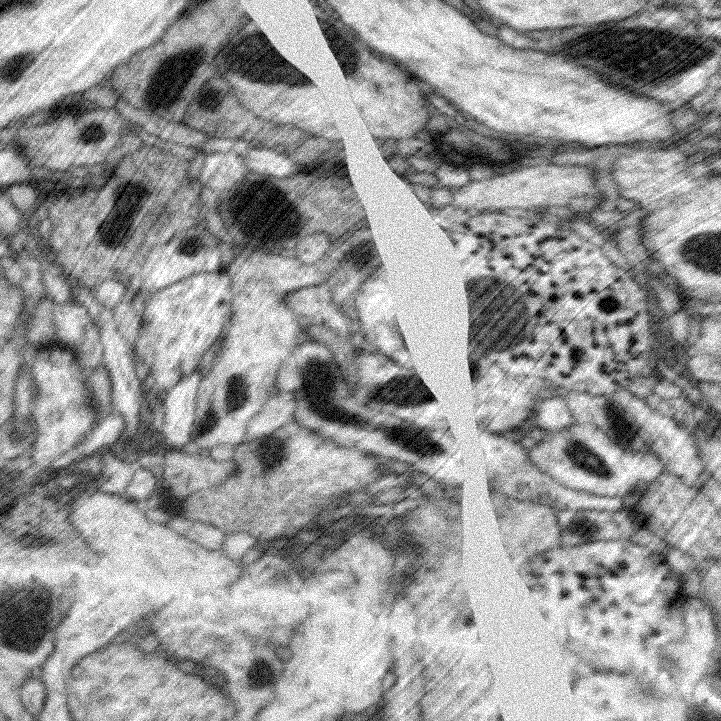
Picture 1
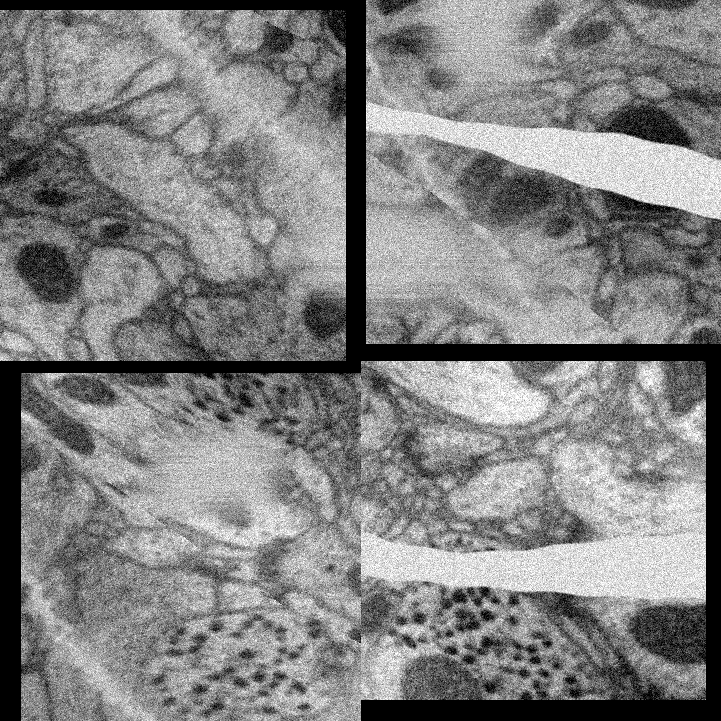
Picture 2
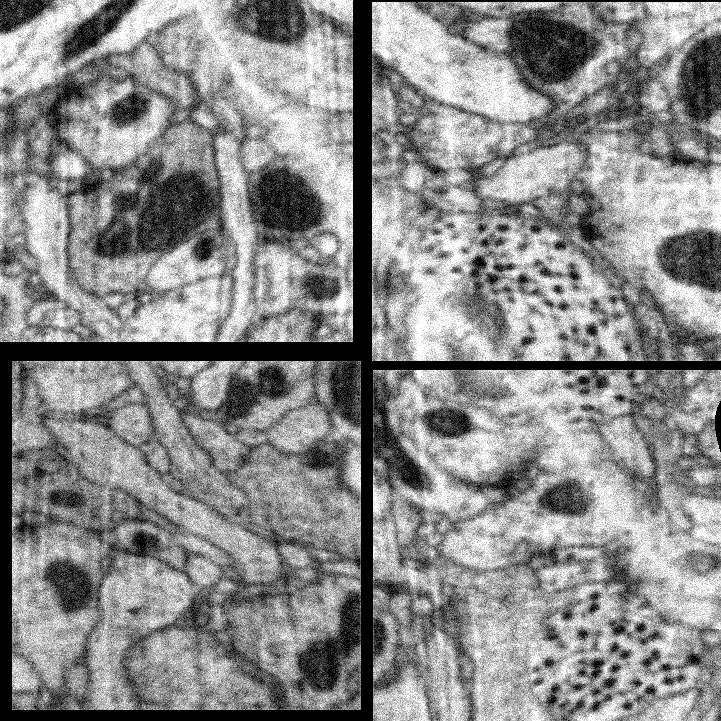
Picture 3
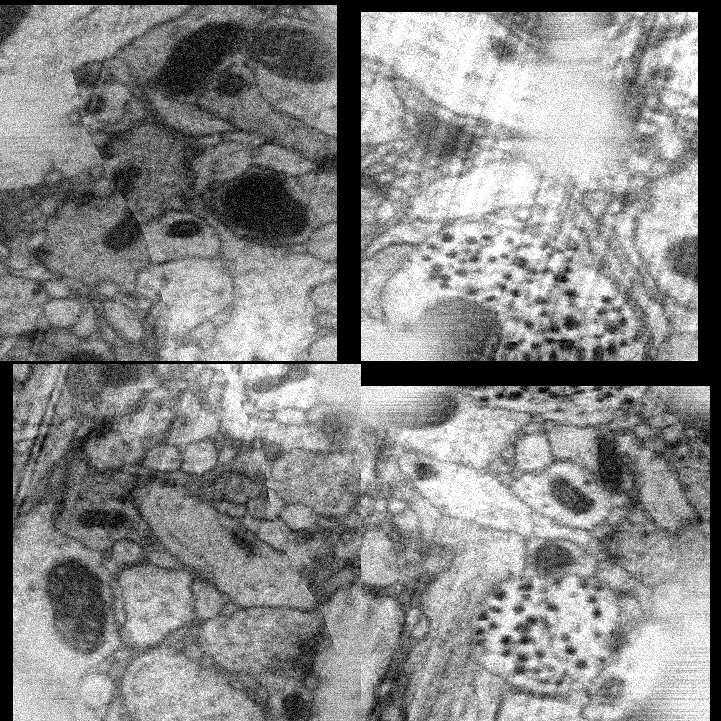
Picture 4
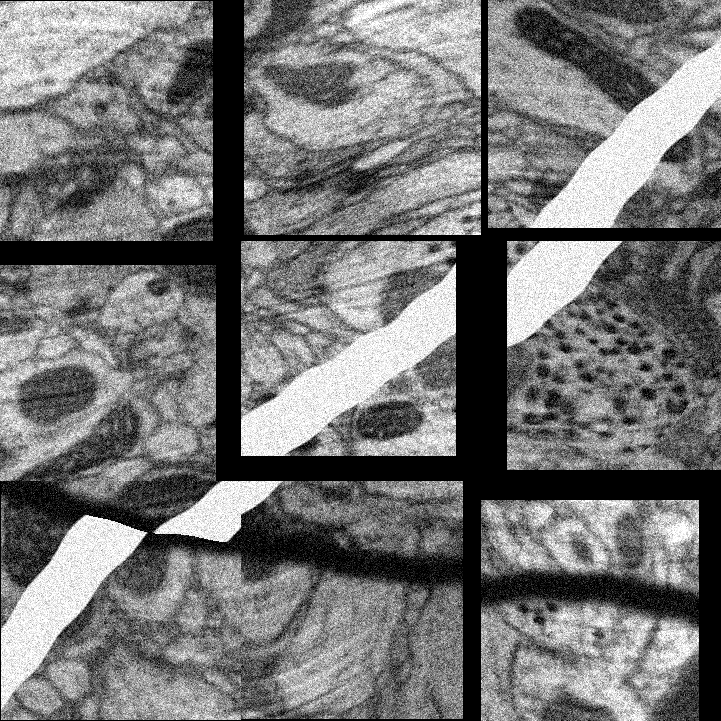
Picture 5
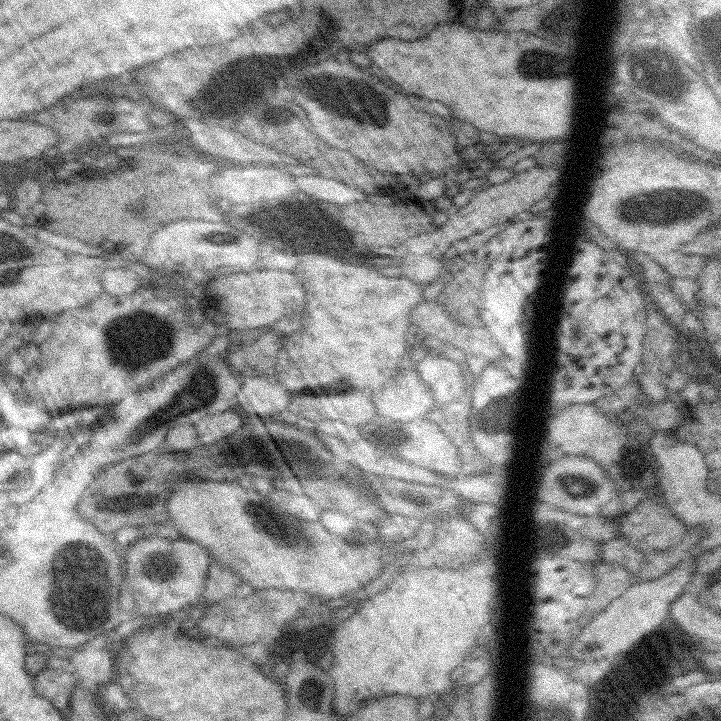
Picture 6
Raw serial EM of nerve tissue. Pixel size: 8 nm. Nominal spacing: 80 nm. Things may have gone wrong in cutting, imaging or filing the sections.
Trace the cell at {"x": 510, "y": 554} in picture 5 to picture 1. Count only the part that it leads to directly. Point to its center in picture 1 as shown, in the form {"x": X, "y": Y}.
{"x": 554, "y": 416}

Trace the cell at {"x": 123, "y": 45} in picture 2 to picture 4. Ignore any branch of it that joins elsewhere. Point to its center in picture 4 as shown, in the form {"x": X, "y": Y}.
{"x": 47, "y": 453}

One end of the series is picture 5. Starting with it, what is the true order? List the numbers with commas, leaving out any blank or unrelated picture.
5, 6, 4, 1, 2, 3

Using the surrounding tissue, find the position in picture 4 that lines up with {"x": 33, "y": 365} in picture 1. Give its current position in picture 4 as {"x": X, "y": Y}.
{"x": 17, "y": 342}

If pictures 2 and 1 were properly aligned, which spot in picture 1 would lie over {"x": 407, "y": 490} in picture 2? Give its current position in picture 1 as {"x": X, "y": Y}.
{"x": 432, "y": 178}

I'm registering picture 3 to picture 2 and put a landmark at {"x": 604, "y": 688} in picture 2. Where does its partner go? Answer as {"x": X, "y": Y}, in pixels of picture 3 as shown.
{"x": 635, "y": 320}

